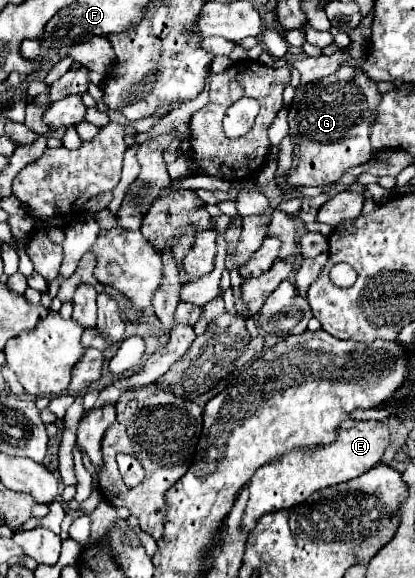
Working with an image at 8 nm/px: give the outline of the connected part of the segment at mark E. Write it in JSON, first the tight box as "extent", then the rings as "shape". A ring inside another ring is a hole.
{"extent":[240,420,390,532],"shape":[[[344,420],[342,428],[338,428],[338,436],[332,444],[318,448],[314,452],[292,450],[292,452],[284,454],[278,462],[262,466],[252,476],[252,482],[248,484],[250,500],[246,504],[240,528],[244,532],[250,532],[250,530],[254,530],[260,516],[264,516],[268,512],[298,506],[322,488],[336,486],[336,484],[342,484],[344,480],[358,478],[360,474],[368,472],[370,468],[374,468],[380,462],[380,458],[388,446],[390,446],[390,430],[381,421]]]}

